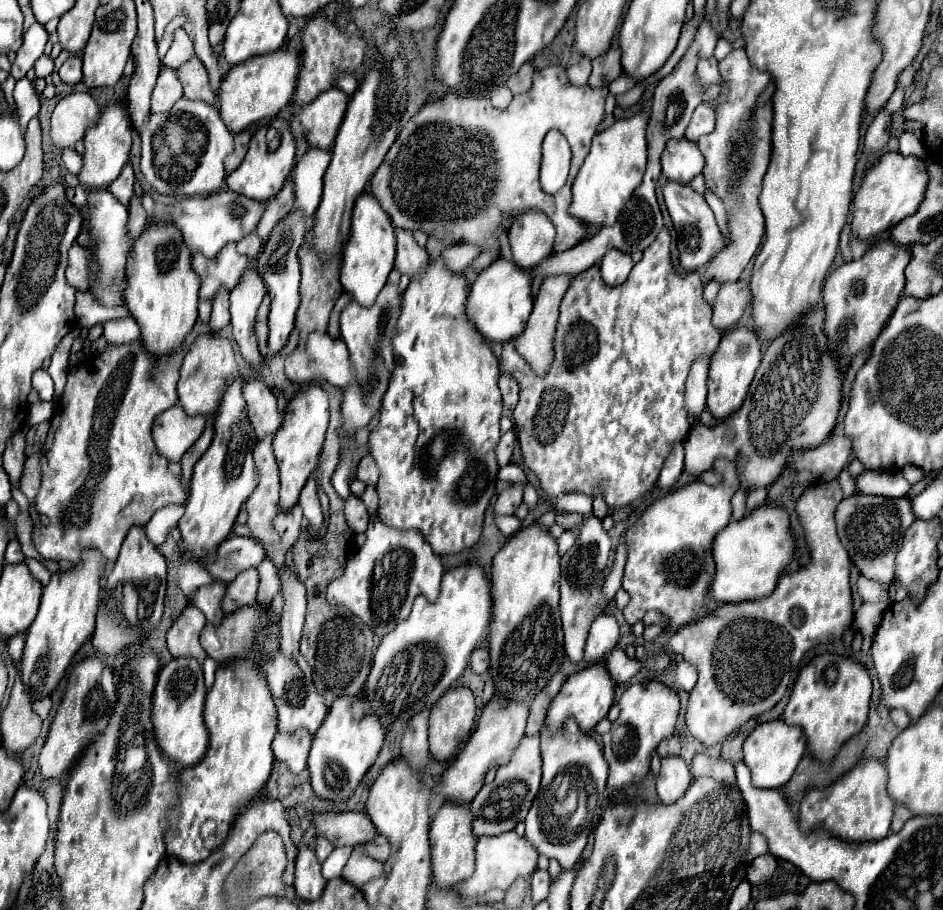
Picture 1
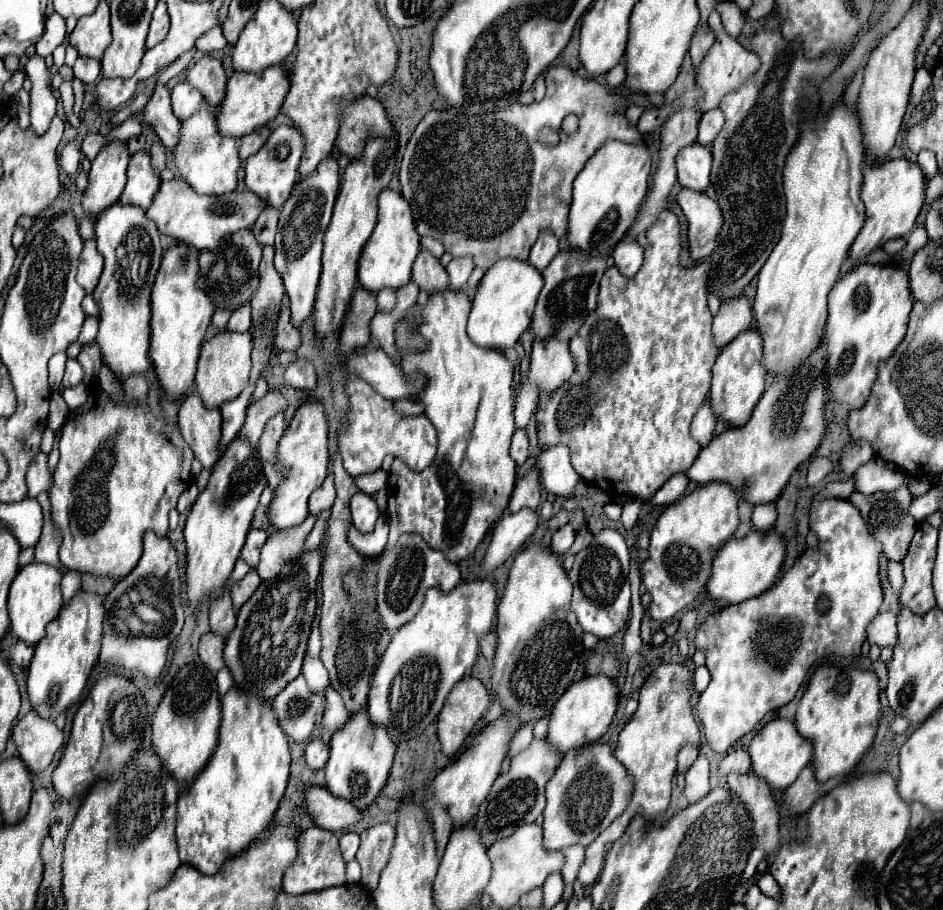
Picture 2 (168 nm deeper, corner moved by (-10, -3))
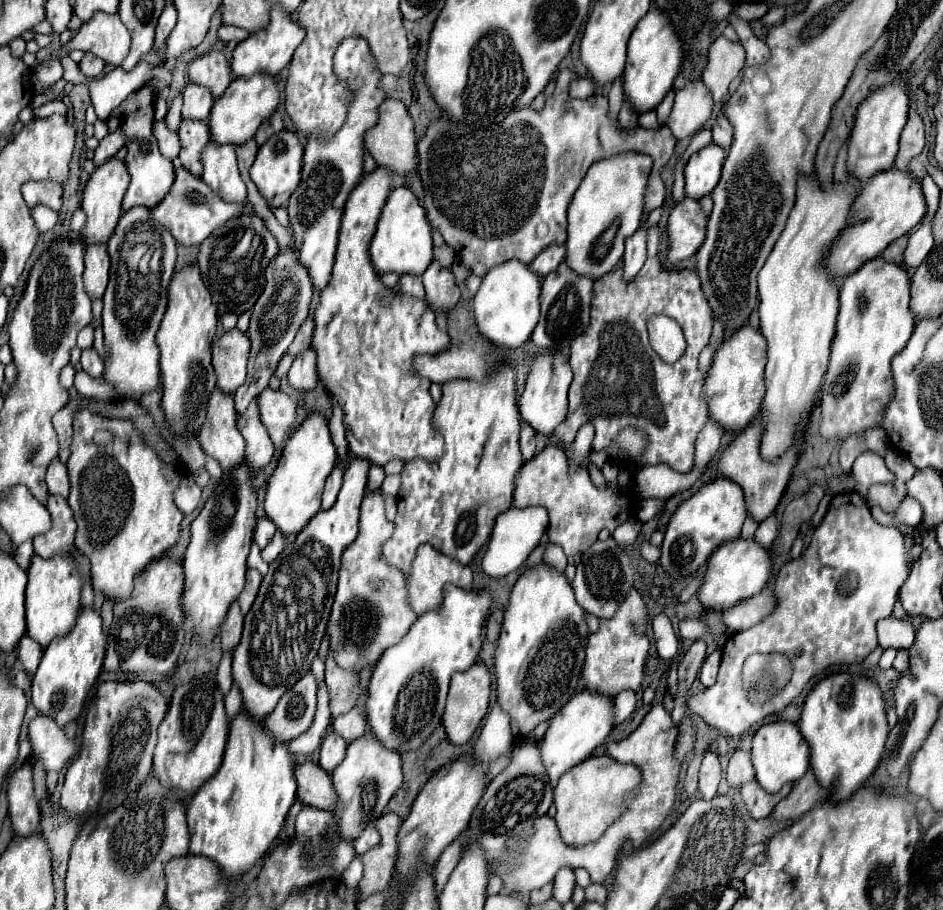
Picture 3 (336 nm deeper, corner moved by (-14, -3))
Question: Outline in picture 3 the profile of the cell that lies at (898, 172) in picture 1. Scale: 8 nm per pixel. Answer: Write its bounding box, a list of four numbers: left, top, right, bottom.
[828,167,926,279]

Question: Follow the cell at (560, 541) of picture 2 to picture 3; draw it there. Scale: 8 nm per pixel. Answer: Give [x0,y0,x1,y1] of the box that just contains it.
[544,543,566,571]

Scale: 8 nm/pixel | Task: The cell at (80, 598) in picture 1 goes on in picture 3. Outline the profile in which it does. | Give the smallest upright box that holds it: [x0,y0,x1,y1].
[32,607,106,727]

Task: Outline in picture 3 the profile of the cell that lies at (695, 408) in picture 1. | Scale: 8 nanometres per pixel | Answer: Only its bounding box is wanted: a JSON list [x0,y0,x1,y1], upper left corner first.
[696,419,722,467]

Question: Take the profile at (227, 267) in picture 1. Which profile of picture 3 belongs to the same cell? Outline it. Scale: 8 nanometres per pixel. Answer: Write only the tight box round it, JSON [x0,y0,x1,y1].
[198,215,278,315]

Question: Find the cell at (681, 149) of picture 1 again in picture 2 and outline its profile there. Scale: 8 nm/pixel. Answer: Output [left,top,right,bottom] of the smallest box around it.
[676,143,712,191]

